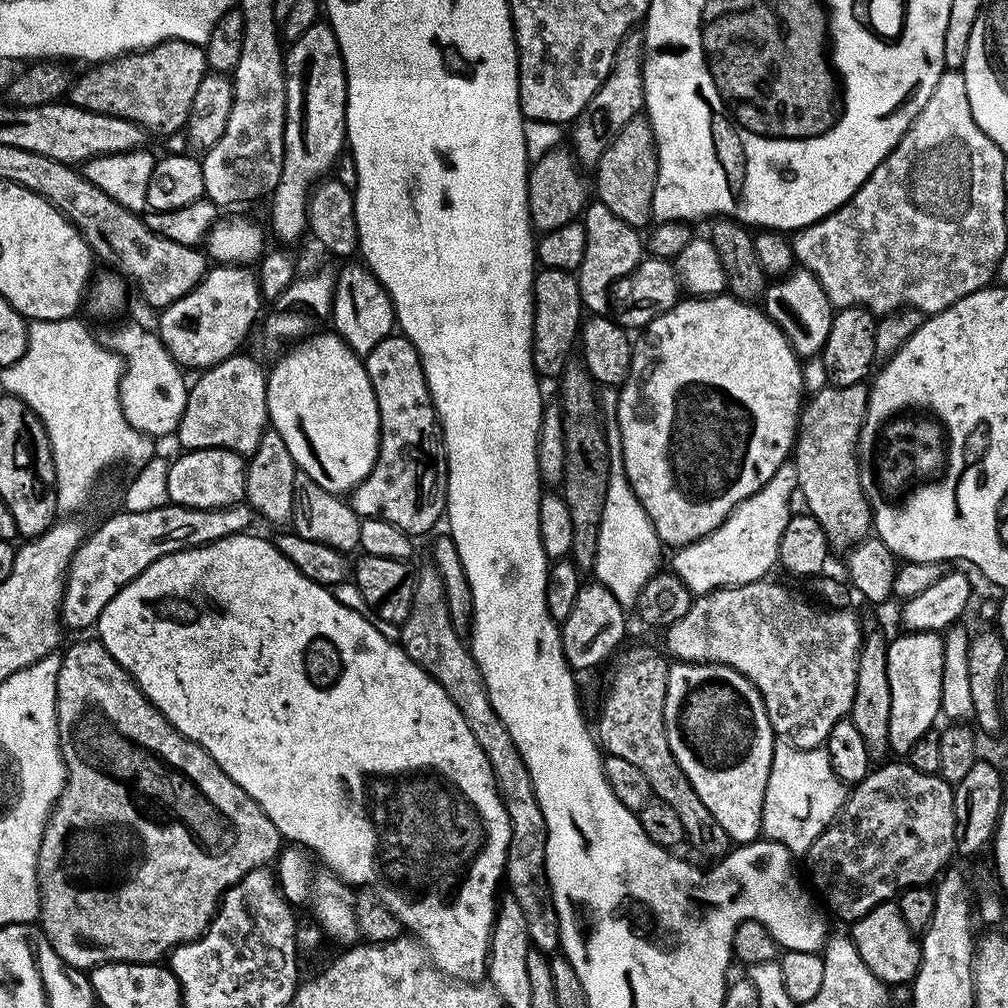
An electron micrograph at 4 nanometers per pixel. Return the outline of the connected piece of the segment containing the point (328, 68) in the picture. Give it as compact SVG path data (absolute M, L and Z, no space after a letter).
M317 22L314 26L310 26L310 30L306 30L306 34L302 34L302 38L291 41L290 47L287 49L284 57L284 85L286 86L286 114L284 115L284 165L282 166L282 178L278 178L278 186L273 190L270 197L272 203L272 232L281 240L281 245L292 246L300 235L308 232L308 198L310 189L321 178L327 177L333 171L336 159L340 157L340 153L345 151L346 141L348 138L348 127L346 126L346 106L348 105L348 76L344 72L344 59L340 53L338 46L338 38L334 34L331 24L327 22Z

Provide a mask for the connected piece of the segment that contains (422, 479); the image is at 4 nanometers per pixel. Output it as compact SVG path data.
M393 334L378 342L374 350L363 357L363 361L378 402L380 445L370 474L358 487L352 489L350 503L362 518L382 518L409 536L419 538L439 520L441 523L448 506L448 454L444 450L444 433L440 431L440 422L436 407L432 405L432 395L424 377L420 355L405 336Z

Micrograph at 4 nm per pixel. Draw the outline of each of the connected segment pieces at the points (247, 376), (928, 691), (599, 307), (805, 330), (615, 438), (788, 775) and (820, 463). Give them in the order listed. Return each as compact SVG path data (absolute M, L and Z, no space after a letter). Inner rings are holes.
M237 354L218 362L212 368L203 369L196 381L191 381L188 389L186 410L182 414L180 424L176 427L175 439L180 439L180 448L225 448L231 452L250 454L258 446L262 434L269 427L268 403L266 402L266 386L268 378L266 368L245 354Z
M935 632L901 634L888 646L890 678L890 734L888 747L893 753L906 754L927 732L933 731L936 716L941 715L944 641Z
M599 202L589 203L585 207L582 223L586 230L588 252L582 254L582 262L574 273L580 291L580 303L589 313L604 314L610 308L612 286L623 276L632 273L645 259L646 244L637 228L627 225L609 207Z
M796 266L784 276L773 279L764 289L762 311L784 331L797 357L816 358L823 353L826 338L830 338L834 309L830 298L826 298L826 290L822 290L818 278L814 278L810 270Z
M615 418L605 423L604 435L608 437L608 485L604 496L604 513L600 519L594 575L599 583L607 586L610 594L614 594L614 598L618 598L620 604L632 606L642 594L647 580L661 571L662 545L642 502L638 502L624 473L620 427Z
M787 742L777 743L762 802L763 835L786 846L793 854L811 853L814 842L840 815L845 799L846 786L834 774L823 747L795 748Z
M855 384L854 386L842 386L837 388L835 386L829 386L823 388L821 392L811 393L810 399L812 400L803 405L800 410L800 423L796 429L796 443L794 445L794 463L796 465L796 487L799 495L804 495L804 504L807 511L815 518L818 523L824 528L824 532L828 535L829 541L833 545L836 544L840 548L847 549L849 546L855 546L860 543L869 535L870 529L873 527L872 510L868 505L868 498L864 494L864 488L860 485L860 462L858 459L858 445L860 442L860 427L864 421L864 415L866 414L866 406L868 405L868 388L864 384Z

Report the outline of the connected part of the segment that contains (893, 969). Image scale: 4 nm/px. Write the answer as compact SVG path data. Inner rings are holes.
M895 903L880 904L872 912L855 921L851 925L850 935L858 954L862 954L862 962L870 966L877 978L889 986L895 984L907 985L919 969L921 941L917 933L910 930L906 918L900 913Z

